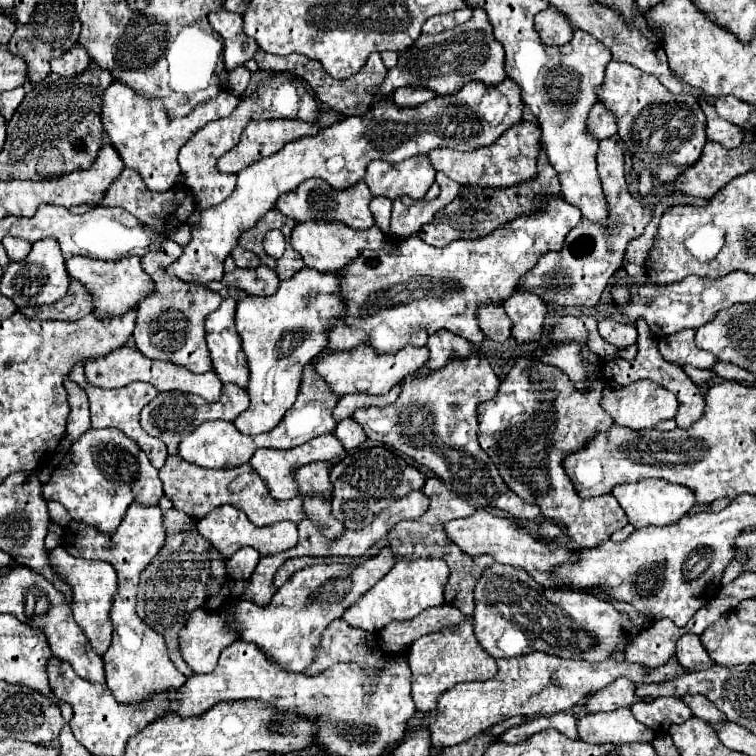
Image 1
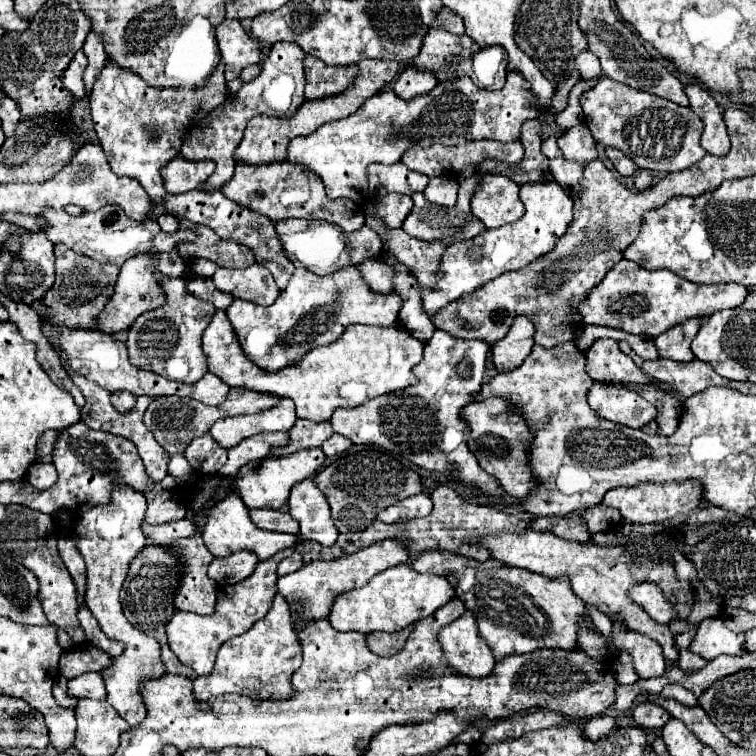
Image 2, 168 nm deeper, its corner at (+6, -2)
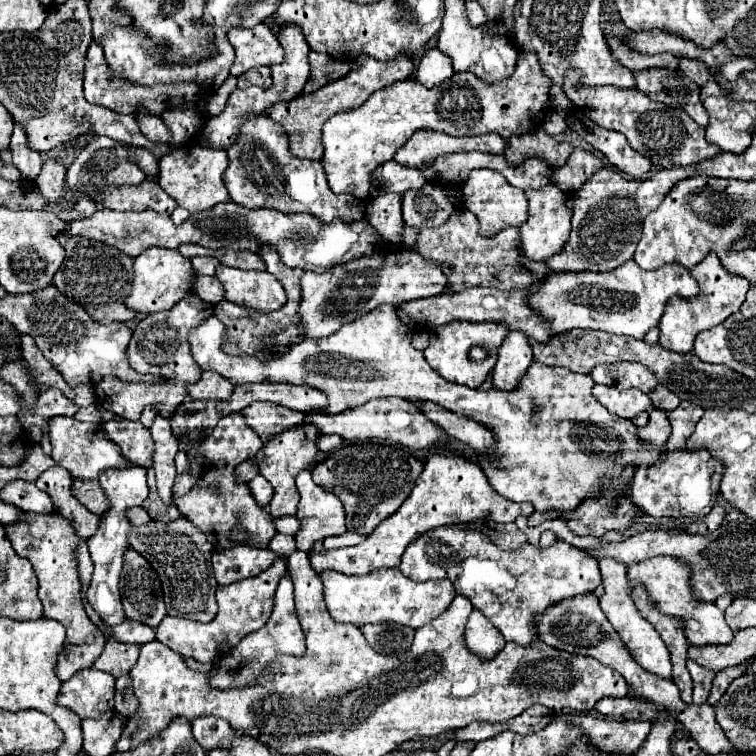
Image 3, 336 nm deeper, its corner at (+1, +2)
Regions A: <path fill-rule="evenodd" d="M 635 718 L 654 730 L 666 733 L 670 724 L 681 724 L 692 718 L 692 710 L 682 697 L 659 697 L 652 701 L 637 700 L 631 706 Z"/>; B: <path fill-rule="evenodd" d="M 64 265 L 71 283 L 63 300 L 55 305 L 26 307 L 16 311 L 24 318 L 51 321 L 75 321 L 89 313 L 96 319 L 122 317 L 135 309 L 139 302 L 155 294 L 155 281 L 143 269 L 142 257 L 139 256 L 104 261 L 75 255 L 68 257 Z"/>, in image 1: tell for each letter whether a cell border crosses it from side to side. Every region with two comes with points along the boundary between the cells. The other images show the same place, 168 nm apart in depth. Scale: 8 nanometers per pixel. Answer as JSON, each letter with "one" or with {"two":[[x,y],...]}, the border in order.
{"A":"one","B":{"two":[[71,279],[75,279],[90,296],[92,312]]}}

